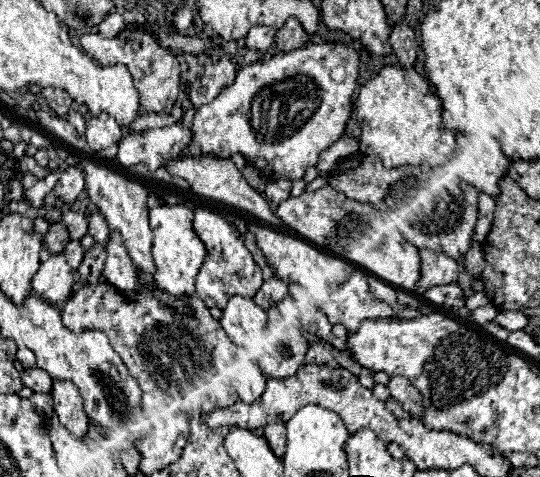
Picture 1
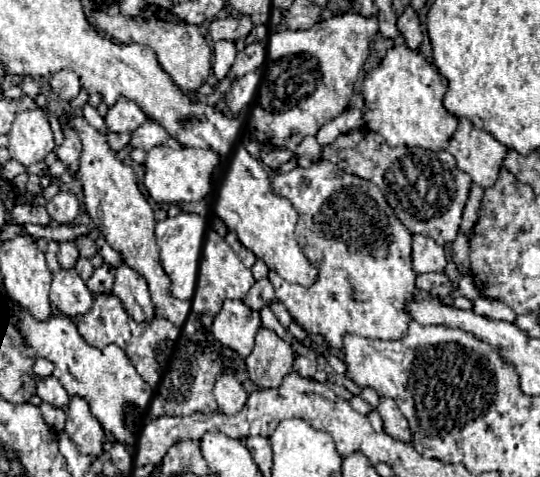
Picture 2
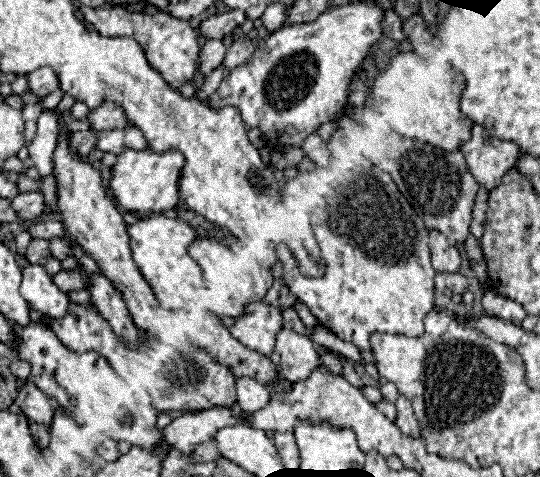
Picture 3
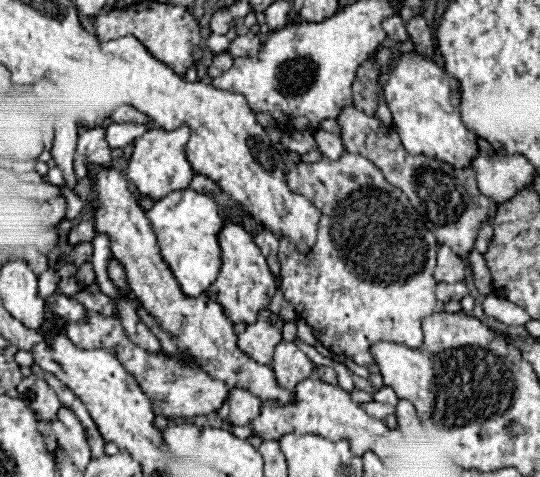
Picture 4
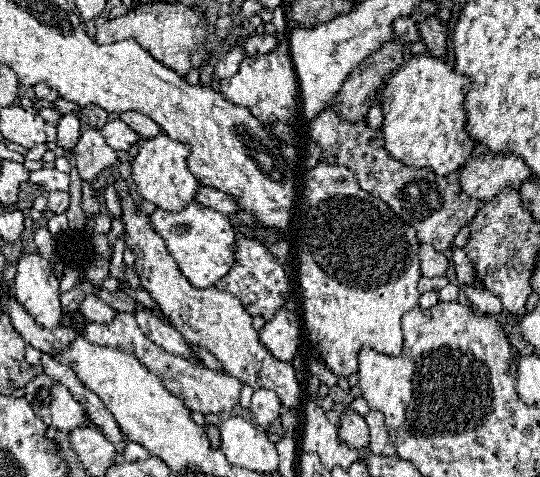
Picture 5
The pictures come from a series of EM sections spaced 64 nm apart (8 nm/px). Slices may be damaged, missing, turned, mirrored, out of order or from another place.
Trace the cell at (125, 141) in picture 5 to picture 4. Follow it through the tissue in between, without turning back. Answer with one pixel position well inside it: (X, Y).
(120, 135)

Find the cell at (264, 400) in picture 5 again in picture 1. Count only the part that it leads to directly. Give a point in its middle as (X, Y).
(249, 380)

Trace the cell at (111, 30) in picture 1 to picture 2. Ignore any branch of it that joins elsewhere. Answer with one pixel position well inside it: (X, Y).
(135, 3)

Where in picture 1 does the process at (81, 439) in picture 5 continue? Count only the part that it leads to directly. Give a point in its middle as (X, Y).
(69, 406)

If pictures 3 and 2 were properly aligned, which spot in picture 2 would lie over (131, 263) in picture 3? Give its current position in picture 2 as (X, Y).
(157, 259)

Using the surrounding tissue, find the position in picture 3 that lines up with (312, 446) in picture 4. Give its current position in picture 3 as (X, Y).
(323, 440)

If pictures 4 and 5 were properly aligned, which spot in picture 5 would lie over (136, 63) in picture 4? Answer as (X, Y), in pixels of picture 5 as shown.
(136, 67)

